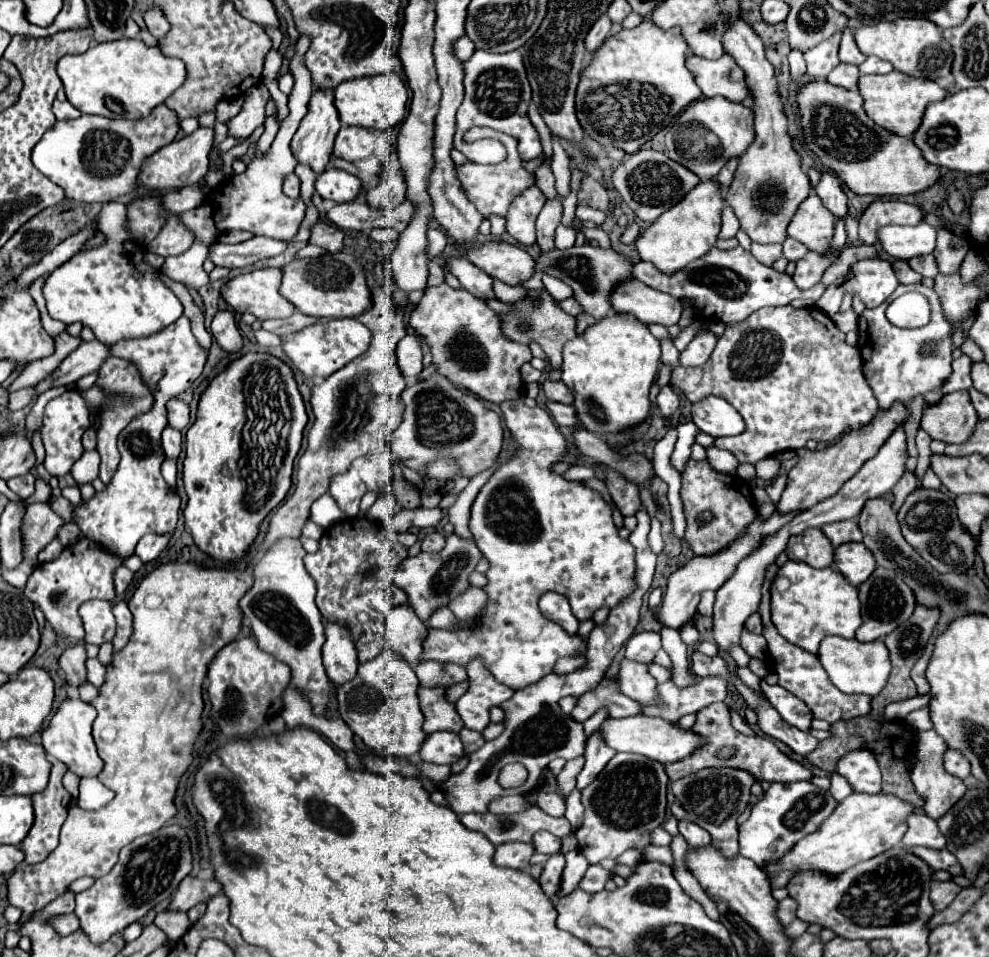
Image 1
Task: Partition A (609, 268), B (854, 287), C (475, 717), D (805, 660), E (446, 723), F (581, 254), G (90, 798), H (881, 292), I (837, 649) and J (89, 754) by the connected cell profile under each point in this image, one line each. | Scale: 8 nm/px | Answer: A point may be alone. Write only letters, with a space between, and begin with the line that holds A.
A F
B H
C
D
E
G
I
J

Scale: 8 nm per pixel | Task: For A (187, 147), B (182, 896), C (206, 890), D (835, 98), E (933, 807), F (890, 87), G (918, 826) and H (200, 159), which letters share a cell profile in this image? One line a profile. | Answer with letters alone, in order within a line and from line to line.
A H
B C
D
E
F
G

